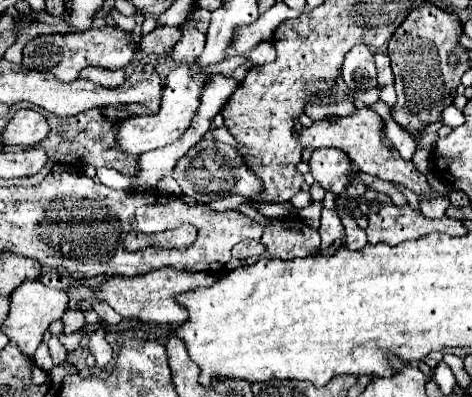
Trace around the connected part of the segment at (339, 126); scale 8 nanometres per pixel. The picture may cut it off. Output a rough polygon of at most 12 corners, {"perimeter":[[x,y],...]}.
{"perimeter":[[370,107],[298,131],[302,149],[334,147],[366,175],[440,197],[412,161],[380,141]]}

